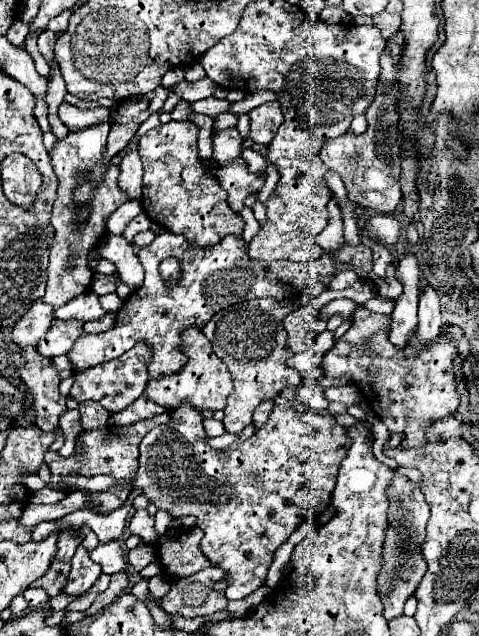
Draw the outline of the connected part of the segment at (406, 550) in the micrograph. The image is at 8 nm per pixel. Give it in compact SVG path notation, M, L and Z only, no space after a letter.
M394 472L392 484L388 486L388 532L384 538L384 556L382 568L376 576L376 590L384 604L384 618L392 620L404 614L404 602L414 594L418 588L424 572L426 562L420 558L422 542L426 538L426 522L430 518L430 508L424 500L424 494L418 486L414 486L406 476Z

